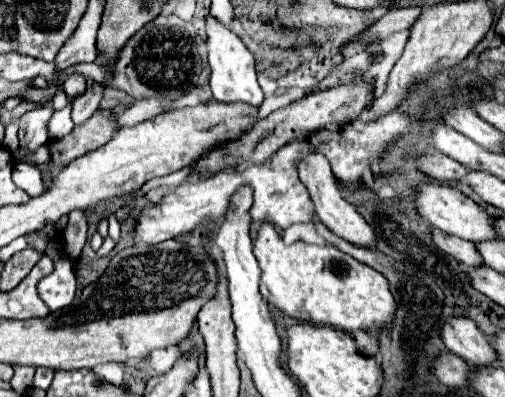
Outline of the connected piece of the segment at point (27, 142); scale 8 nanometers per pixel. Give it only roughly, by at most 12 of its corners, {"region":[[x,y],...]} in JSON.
{"region":[[47,104],[19,118],[19,148],[35,152],[47,142]]}

